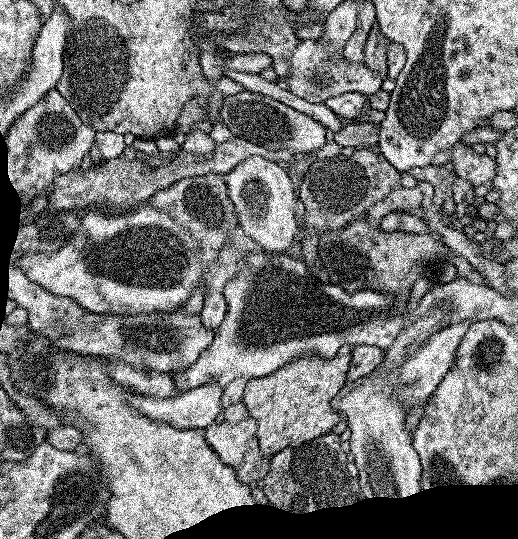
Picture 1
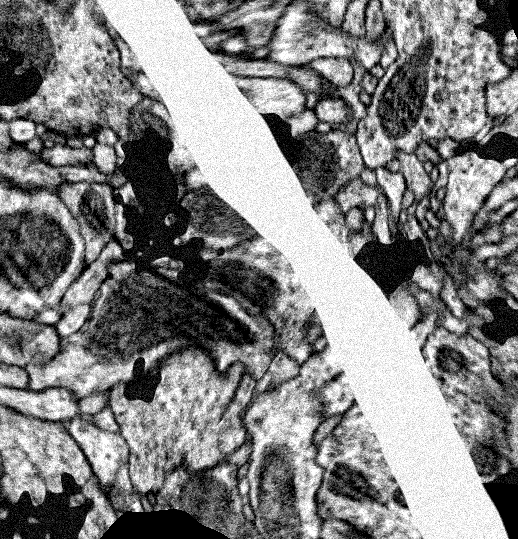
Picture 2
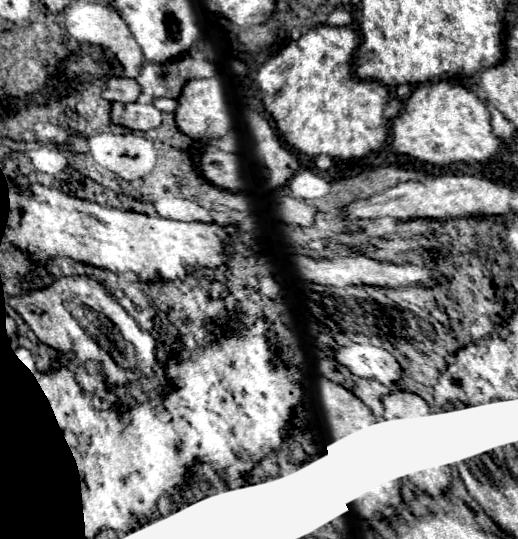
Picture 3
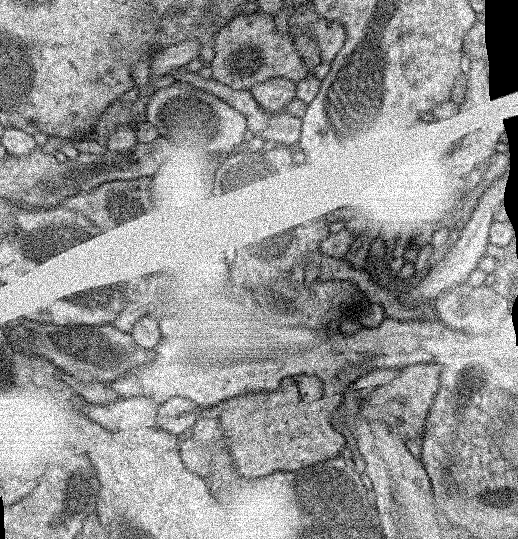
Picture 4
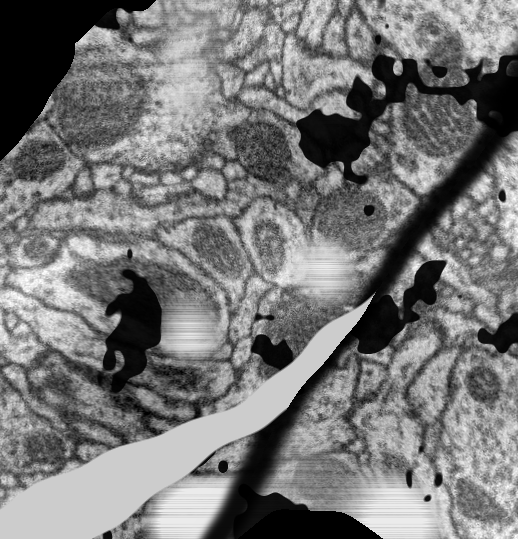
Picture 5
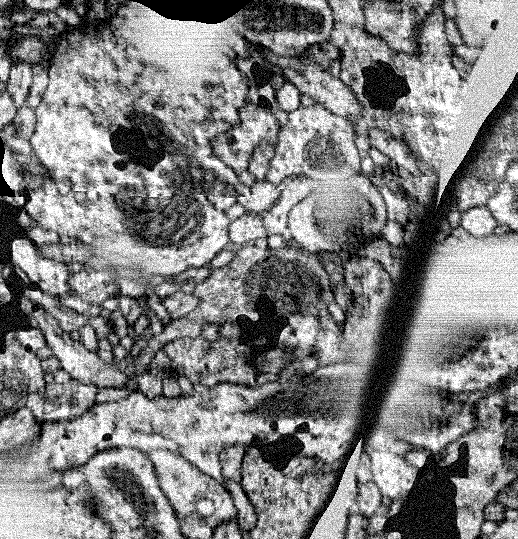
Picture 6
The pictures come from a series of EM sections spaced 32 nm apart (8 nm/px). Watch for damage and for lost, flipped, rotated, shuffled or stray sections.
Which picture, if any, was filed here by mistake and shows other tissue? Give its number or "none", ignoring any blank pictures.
3

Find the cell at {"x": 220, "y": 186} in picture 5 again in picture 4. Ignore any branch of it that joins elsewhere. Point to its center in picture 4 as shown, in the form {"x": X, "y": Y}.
{"x": 124, "y": 139}

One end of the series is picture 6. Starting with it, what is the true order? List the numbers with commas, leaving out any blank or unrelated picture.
6, 4, 1, 5, 2

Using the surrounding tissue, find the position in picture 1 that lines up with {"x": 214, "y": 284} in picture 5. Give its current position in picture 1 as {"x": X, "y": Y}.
{"x": 191, "y": 232}

